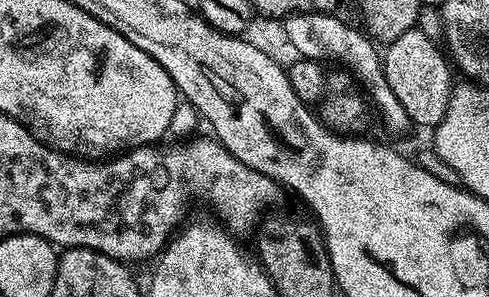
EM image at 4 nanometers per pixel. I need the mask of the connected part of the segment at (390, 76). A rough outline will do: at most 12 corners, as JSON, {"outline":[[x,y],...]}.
{"outline":[[415,27],[383,49],[386,82],[413,125],[446,114],[453,69]]}

